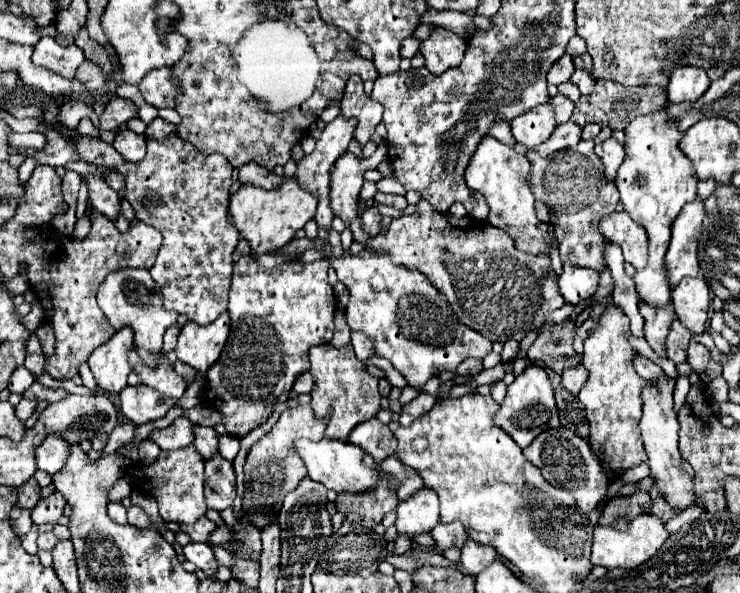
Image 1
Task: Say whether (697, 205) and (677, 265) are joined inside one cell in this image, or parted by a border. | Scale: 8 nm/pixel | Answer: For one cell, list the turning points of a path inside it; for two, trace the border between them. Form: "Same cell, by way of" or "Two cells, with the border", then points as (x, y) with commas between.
Same cell, by way of (674, 258)

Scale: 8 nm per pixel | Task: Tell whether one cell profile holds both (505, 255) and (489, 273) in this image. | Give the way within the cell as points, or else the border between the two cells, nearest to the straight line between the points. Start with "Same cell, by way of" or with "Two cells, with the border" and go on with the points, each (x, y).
Same cell, by way of (497, 262)

